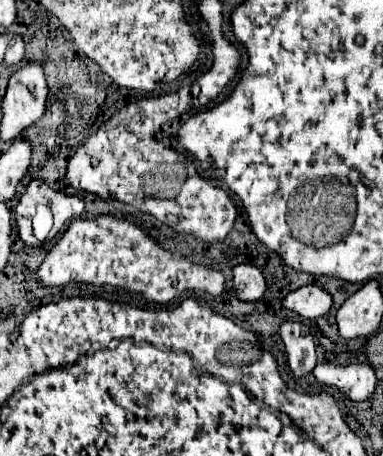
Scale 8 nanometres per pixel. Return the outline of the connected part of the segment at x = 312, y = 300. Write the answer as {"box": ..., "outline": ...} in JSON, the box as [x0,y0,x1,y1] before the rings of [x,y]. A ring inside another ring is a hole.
{"box":[284,285,332,319],"outline":[[[304,285],[288,293],[288,297],[284,299],[284,307],[290,311],[296,311],[306,319],[316,319],[330,311],[332,295],[320,285]]]}

